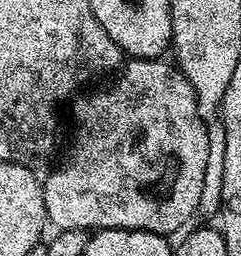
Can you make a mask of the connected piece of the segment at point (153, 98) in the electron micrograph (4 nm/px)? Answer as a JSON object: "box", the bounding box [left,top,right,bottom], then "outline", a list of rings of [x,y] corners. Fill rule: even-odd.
{"box":[42,57,208,237],"outline":[[[160,57],[129,58],[128,68],[126,63],[109,87],[93,95],[81,94],[71,104],[76,127],[80,130],[76,135],[76,148],[72,156],[57,171],[50,172],[48,180],[45,178],[42,183],[44,213],[47,222],[51,226],[53,223],[53,228],[87,232],[126,229],[168,237],[192,214],[195,216],[199,212],[202,181],[206,174],[208,129],[198,113],[196,94],[190,81],[179,67],[164,61]]]}

